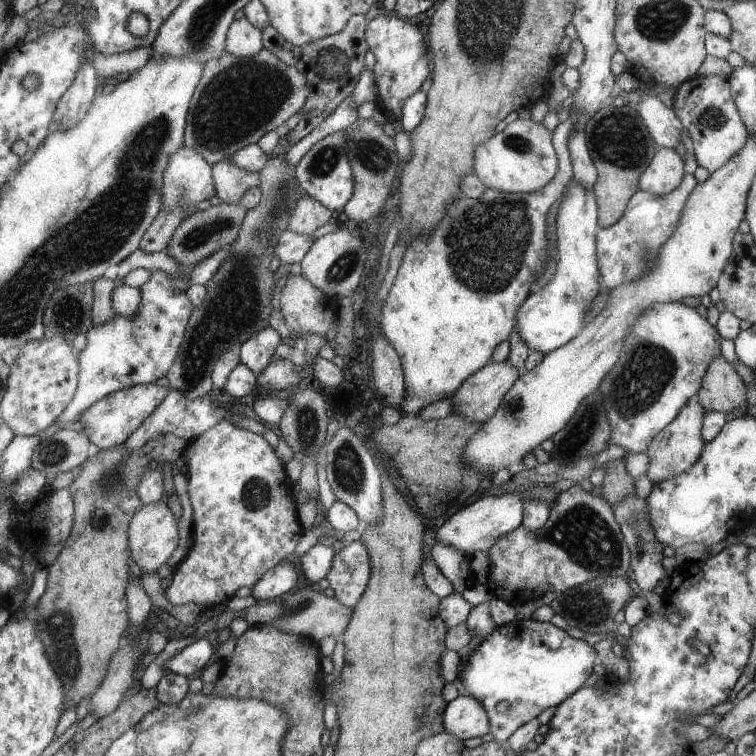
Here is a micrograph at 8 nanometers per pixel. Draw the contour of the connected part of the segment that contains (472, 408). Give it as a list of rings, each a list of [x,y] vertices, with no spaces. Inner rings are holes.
[[[491,361],[481,371],[474,372],[474,375],[458,388],[456,394],[452,396],[452,404],[454,404],[452,412],[462,414],[468,420],[486,423],[493,419],[498,408],[501,407],[502,400],[505,399],[506,392],[509,392],[520,376],[522,372],[518,368],[512,368],[508,362]]]

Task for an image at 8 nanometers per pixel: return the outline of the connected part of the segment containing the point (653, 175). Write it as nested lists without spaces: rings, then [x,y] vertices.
[[[662,147],[641,176],[640,190],[666,195],[680,186],[684,176],[683,158],[674,149]]]

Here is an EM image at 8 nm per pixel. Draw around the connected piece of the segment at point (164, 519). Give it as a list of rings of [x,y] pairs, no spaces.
[[[160,500],[151,504],[143,504],[141,511],[133,517],[130,524],[130,553],[134,558],[134,563],[138,572],[158,572],[158,568],[162,568],[168,558],[172,556],[172,552],[178,546],[178,524],[170,512],[170,508]]]

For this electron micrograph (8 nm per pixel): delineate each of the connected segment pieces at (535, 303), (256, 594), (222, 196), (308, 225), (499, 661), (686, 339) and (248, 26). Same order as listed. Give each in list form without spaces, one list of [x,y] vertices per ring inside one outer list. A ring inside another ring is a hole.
[[[574,180],[569,183],[557,216],[557,272],[544,288],[526,298],[516,315],[516,330],[531,352],[540,351],[546,355],[570,343],[581,332],[590,304],[602,289],[599,286],[601,270],[597,264],[597,233],[602,230],[598,208],[592,189]]]
[[[284,564],[268,570],[254,586],[250,593],[257,602],[268,602],[288,592],[296,584],[298,574],[294,572],[294,564]]]
[[[222,160],[213,165],[213,180],[216,185],[216,201],[239,203],[246,190],[257,187],[259,172],[248,173]]]
[[[305,194],[291,213],[288,230],[297,234],[310,235],[329,223],[332,213],[328,208]]]
[[[515,619],[497,627],[478,644],[478,648],[472,650],[458,678],[470,697],[484,706],[494,741],[503,743],[520,726],[542,712],[558,707],[580,690],[598,663],[594,646],[584,639],[570,636],[551,622]],[[499,702],[508,702],[508,708],[500,714],[497,708]]]
[[[680,301],[654,304],[644,310],[638,316],[634,328],[624,338],[622,360],[618,360],[618,364],[606,374],[606,380],[602,380],[600,384],[612,430],[610,443],[621,446],[629,453],[645,453],[654,436],[673,423],[677,419],[677,413],[685,407],[688,400],[698,394],[706,370],[714,358],[722,354],[720,341],[717,328],[710,325],[694,308],[685,306]]]
[[[245,17],[234,20],[225,41],[225,53],[236,57],[258,55],[263,50],[263,35]]]

